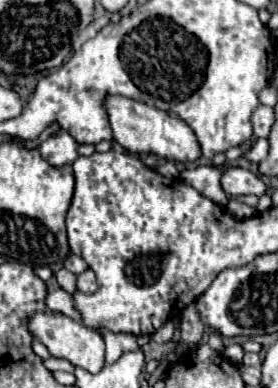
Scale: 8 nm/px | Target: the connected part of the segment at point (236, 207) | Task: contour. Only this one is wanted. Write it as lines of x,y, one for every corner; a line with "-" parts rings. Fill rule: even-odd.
231,200
231,202
227,204
227,210
231,210
231,214
233,214
235,218
249,218
249,216
255,214
255,208
249,208
249,206
245,206
245,204
241,204
241,202
235,202
235,200

